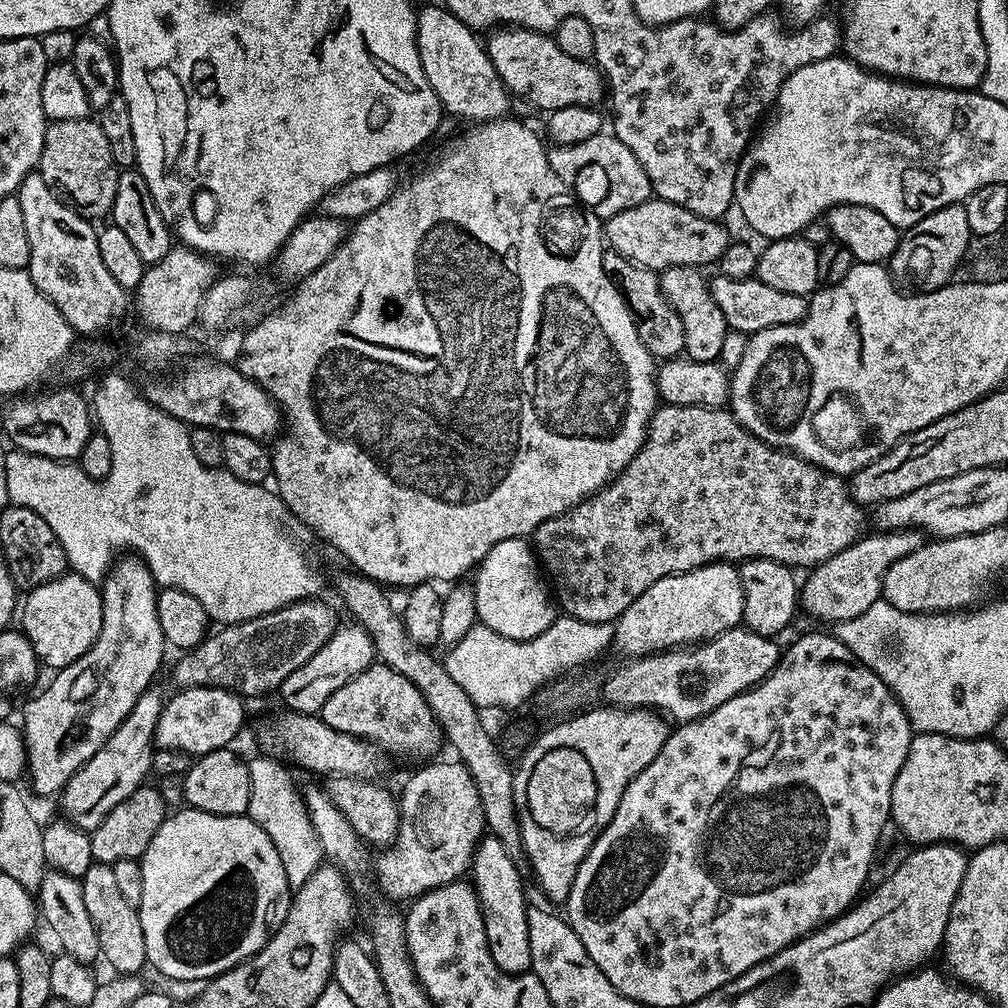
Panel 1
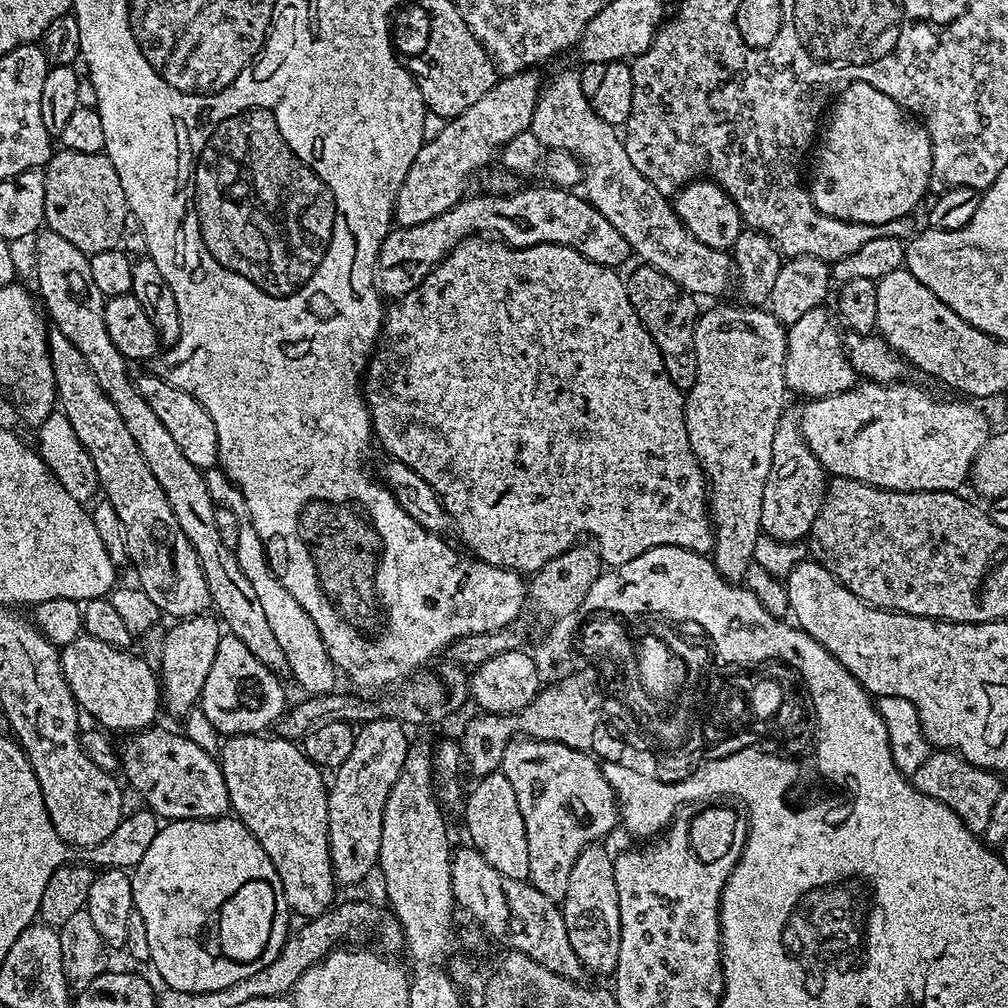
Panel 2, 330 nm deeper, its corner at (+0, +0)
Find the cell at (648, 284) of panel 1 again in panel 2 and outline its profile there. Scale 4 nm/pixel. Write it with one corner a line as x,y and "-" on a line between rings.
639,267
626,276
630,306
634,306
634,314
638,314
642,326
646,326
646,334
654,338
654,346
658,346
658,354
662,354
670,382
674,382
674,386
681,390
692,388
698,374
698,358
694,350
694,330
698,319
697,297
678,286
678,282
666,278
662,270

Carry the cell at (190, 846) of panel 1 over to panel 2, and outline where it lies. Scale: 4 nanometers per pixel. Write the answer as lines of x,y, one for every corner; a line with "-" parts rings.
225,814
218,820
174,820
165,823
154,838
154,842
150,842
146,854
142,854
142,862
138,862
136,867
131,869
130,875
134,894
132,907
135,912
142,914
142,923
146,926
146,942
150,942
151,967
156,967
157,974
165,980
163,983
174,990
205,992
234,986
234,982
242,982
242,978
250,978
250,974
258,974
262,966
270,966
270,962
278,958
285,940
290,935
290,927
288,928
290,909
284,897
282,882
278,878
278,870
274,870
274,862
270,862
258,838
254,838
254,834
241,820
231,815

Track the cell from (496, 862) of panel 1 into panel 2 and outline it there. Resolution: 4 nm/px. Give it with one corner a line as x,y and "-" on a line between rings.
497,770
479,777
475,783
464,804
464,824
472,839
469,840
471,847
477,848
482,858
486,858
486,862
498,870
498,874
506,874
506,878
515,880
528,880
530,854
526,850
526,826
522,822
522,810
518,810
518,798
514,798
510,778

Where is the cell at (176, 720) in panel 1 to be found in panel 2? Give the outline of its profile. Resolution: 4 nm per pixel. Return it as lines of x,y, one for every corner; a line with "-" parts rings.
231,634
221,635
218,642
218,654
214,654
214,662
210,665
210,674
206,674
206,686
202,686
202,694
198,701
198,707
204,711
206,718
210,718
210,726
214,726
217,732
225,737
237,734
260,734
271,729
277,718
286,711
284,704
284,684
277,673
272,672
238,638

